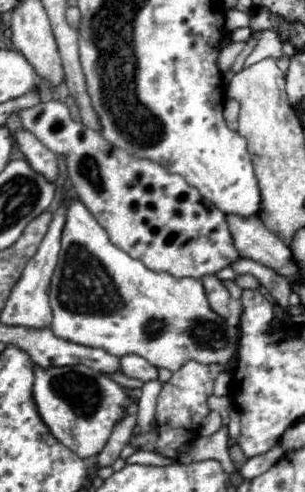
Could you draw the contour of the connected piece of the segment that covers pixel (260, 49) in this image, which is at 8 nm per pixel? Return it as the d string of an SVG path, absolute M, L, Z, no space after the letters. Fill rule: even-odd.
M265 29L265 31L253 33L253 37L257 39L257 45L255 45L253 53L247 57L245 67L249 67L251 63L255 63L255 53L265 53L267 57L273 57L273 59L281 59L283 57L283 41L279 39L277 31Z

